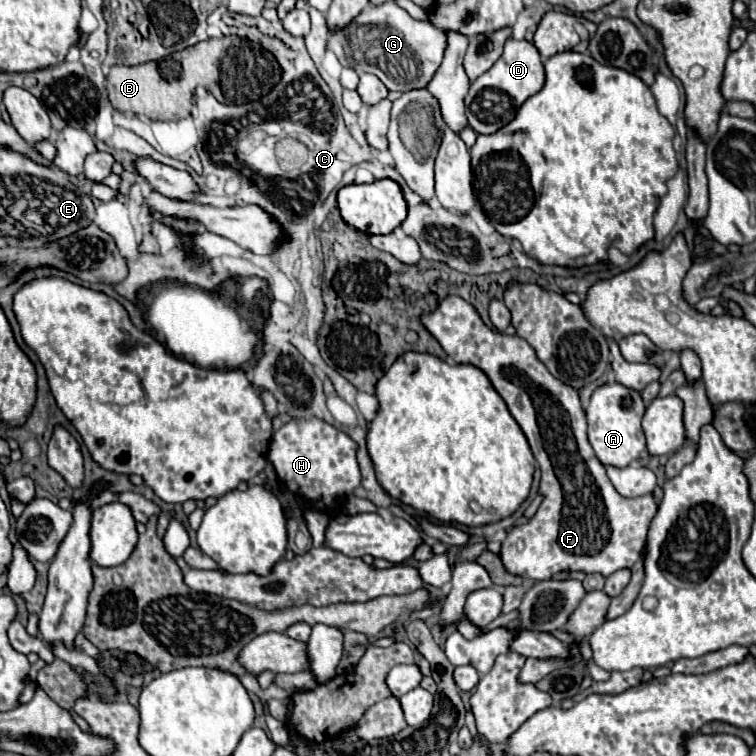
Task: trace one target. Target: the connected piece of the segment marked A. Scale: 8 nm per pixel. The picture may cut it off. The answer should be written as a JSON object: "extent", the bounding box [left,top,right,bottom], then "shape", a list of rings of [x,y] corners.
{"extent":[587,383,645,467],"shape":[[[607,383],[593,391],[589,407],[587,407],[587,423],[589,423],[589,443],[603,465],[627,467],[635,459],[639,459],[641,451],[645,451],[645,435],[641,429],[641,417],[645,413],[643,399],[637,391],[627,389],[619,383]]]}

